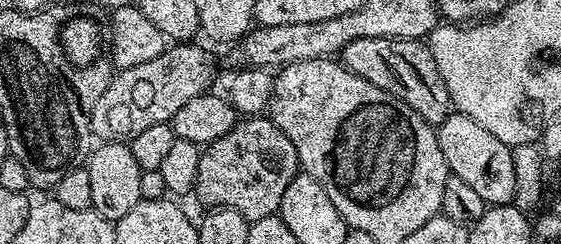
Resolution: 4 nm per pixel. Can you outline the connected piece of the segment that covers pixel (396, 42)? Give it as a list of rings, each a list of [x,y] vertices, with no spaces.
[[[356,38],[342,49],[340,63],[372,82],[372,86],[380,86],[380,90],[388,90],[388,94],[400,98],[400,102],[416,110],[416,114],[432,126],[443,124],[452,115],[448,86],[444,86],[444,78],[440,78],[440,70],[436,70],[436,58],[432,58],[425,39]]]

